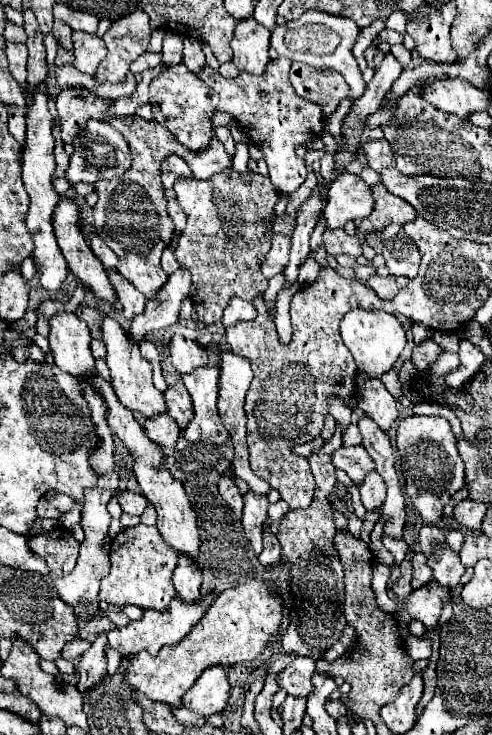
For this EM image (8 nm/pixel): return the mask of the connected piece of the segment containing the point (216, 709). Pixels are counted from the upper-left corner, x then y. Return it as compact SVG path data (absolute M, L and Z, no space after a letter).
M208 667L200 679L184 693L184 707L192 713L206 717L212 713L220 713L228 703L230 683L224 667Z

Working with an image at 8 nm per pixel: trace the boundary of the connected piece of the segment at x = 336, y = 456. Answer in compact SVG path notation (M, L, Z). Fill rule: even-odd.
M362 445L340 447L338 451L332 453L332 463L334 463L334 467L344 469L356 485L362 483L366 473L374 471L374 463L372 463L370 455L364 451Z

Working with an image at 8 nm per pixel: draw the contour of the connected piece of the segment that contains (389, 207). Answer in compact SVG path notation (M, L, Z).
M374 185L372 187L372 195L374 195L374 211L370 217L366 219L358 219L354 221L356 223L356 229L360 233L370 233L370 231L376 231L376 229L382 229L390 223L398 223L398 225L404 225L412 219L416 219L416 209L400 199L398 195L392 195L384 185Z

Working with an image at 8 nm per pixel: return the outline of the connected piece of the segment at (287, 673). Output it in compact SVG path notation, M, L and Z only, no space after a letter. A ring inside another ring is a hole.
M294 657L294 661L278 673L278 685L294 697L306 697L312 691L312 673L316 671L314 659L310 657Z

